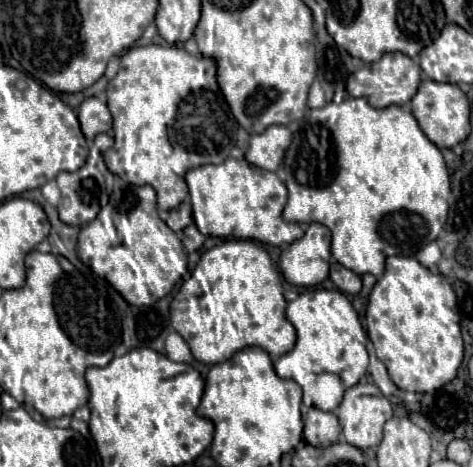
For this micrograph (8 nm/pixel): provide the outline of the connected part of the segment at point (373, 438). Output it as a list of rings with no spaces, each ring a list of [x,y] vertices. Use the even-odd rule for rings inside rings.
[[[361,381],[361,383],[357,383],[345,391],[341,405],[335,409],[335,415],[339,417],[339,423],[343,427],[345,441],[353,447],[369,449],[369,447],[377,447],[377,443],[381,441],[383,425],[387,419],[393,417],[393,409],[391,409],[391,403],[379,393],[377,385]]]

